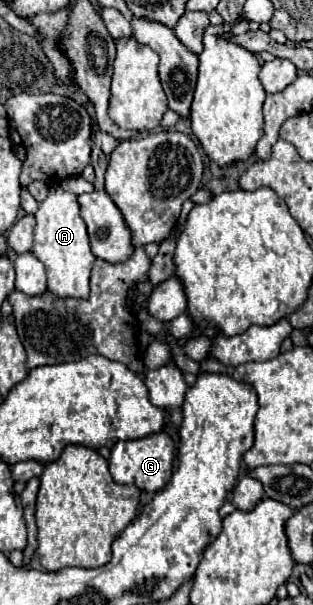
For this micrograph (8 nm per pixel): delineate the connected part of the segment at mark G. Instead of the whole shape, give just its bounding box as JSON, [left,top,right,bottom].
[110,431,176,491]

